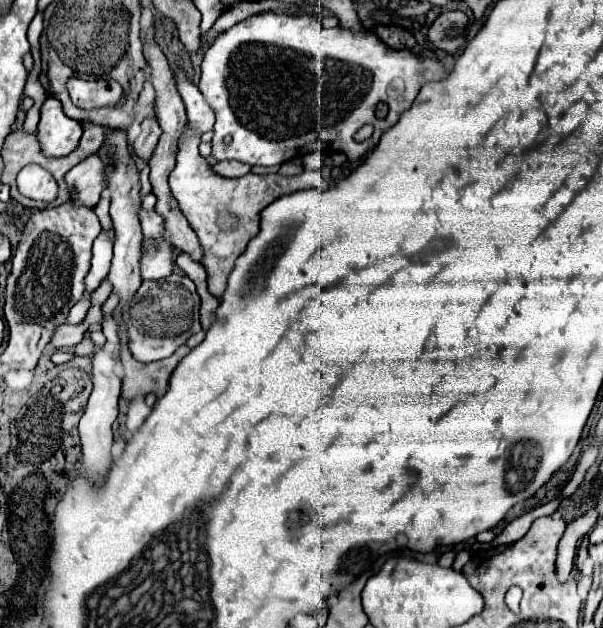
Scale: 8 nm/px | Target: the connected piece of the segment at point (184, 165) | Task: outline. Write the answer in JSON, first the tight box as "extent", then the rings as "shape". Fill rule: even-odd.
{"extent":[169,123,327,299],"shape":[[[187,123],[179,139],[177,165],[169,175],[169,185],[173,197],[179,203],[181,213],[187,217],[191,229],[197,233],[199,243],[203,247],[205,253],[203,267],[207,269],[209,275],[207,279],[209,293],[221,299],[235,259],[245,251],[249,239],[253,239],[259,233],[259,213],[269,203],[273,203],[283,195],[311,187],[327,189],[327,183],[321,177],[321,171],[303,171],[301,175],[293,175],[293,177],[283,177],[279,173],[271,173],[271,175],[249,173],[239,179],[225,179],[215,175],[207,159],[201,157],[199,143],[201,143],[201,133]]]}

